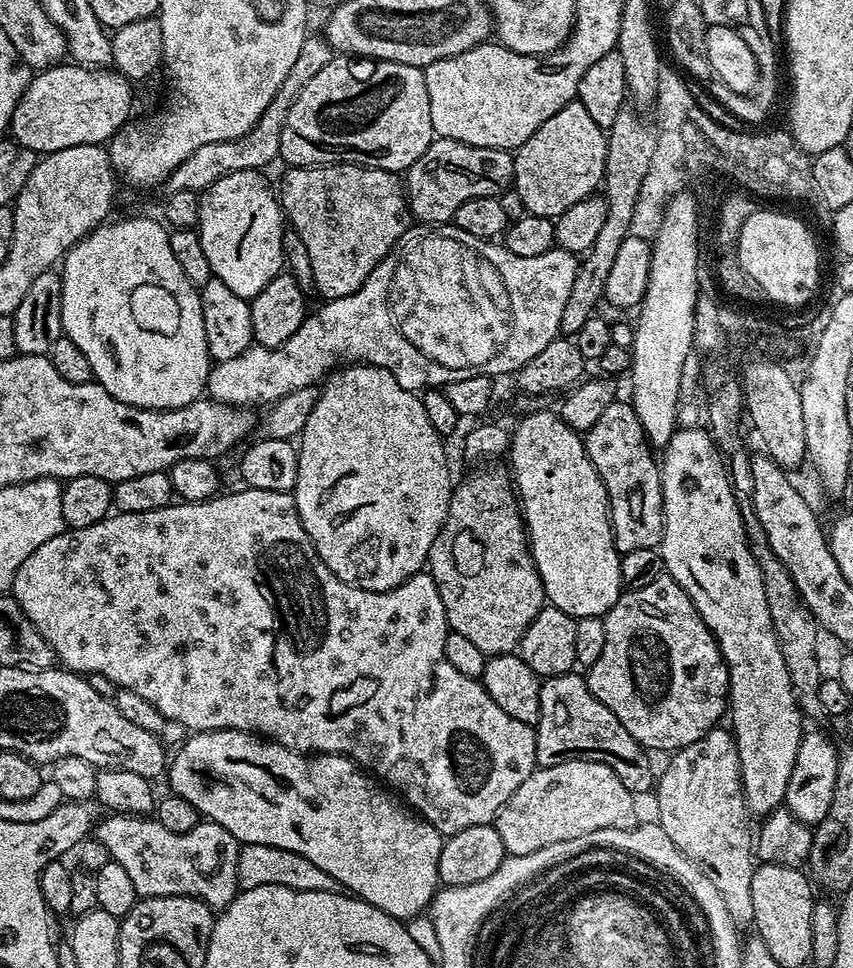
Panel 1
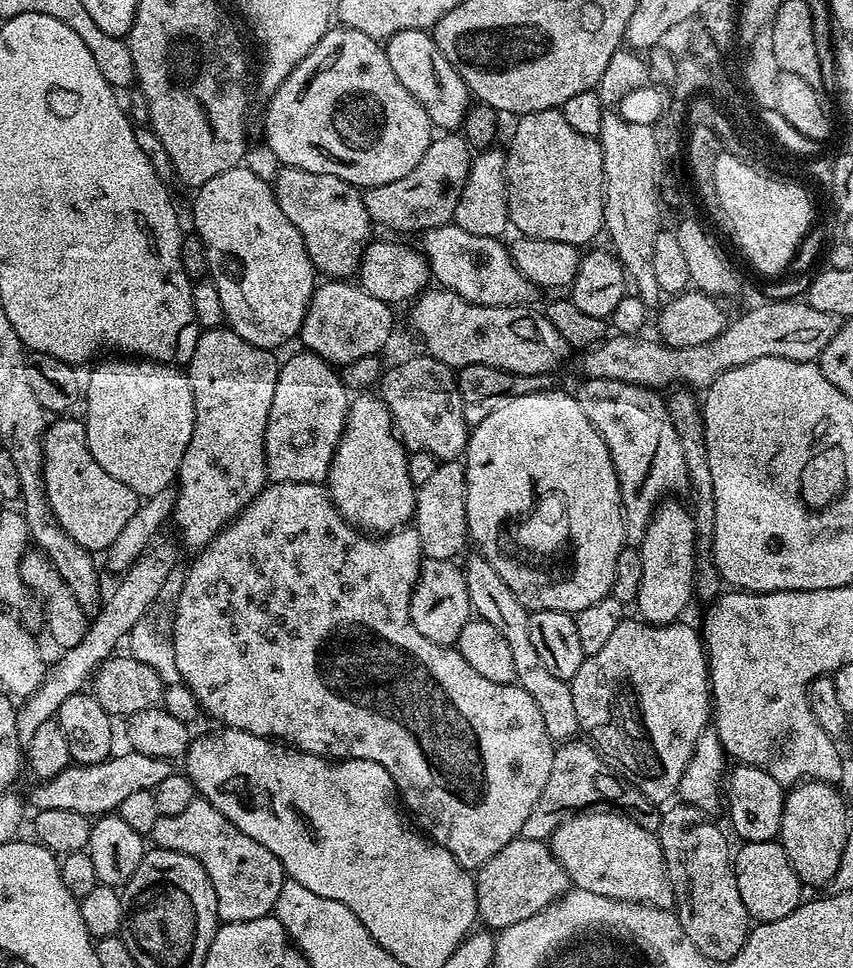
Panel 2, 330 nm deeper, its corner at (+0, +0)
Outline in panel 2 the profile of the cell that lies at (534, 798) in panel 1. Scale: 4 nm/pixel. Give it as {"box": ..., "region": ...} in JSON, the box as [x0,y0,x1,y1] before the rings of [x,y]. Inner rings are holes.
{"box":[550,810,676,909],"region":[[[580,810],[569,816],[572,817],[561,819],[552,831],[550,847],[575,887],[606,898],[633,900],[655,908],[671,909],[675,905],[676,894],[668,881],[657,833],[642,830],[642,826],[619,810]]]}

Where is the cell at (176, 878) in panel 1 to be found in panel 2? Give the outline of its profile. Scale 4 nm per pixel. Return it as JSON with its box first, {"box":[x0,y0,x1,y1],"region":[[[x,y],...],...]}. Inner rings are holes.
{"box":[150,798,286,923],"region":[[[197,798],[194,802],[190,802],[188,809],[181,810],[179,814],[160,816],[158,822],[154,822],[150,840],[157,848],[178,850],[182,854],[190,854],[190,858],[199,862],[214,886],[214,894],[218,898],[218,914],[223,923],[250,922],[254,918],[273,915],[278,894],[282,894],[282,886],[286,879],[282,862],[274,858],[274,854],[270,854],[266,846],[254,842],[250,834],[242,834],[242,830],[238,830],[238,826],[234,826],[234,822],[226,818],[226,814],[214,810],[210,801]]]}

